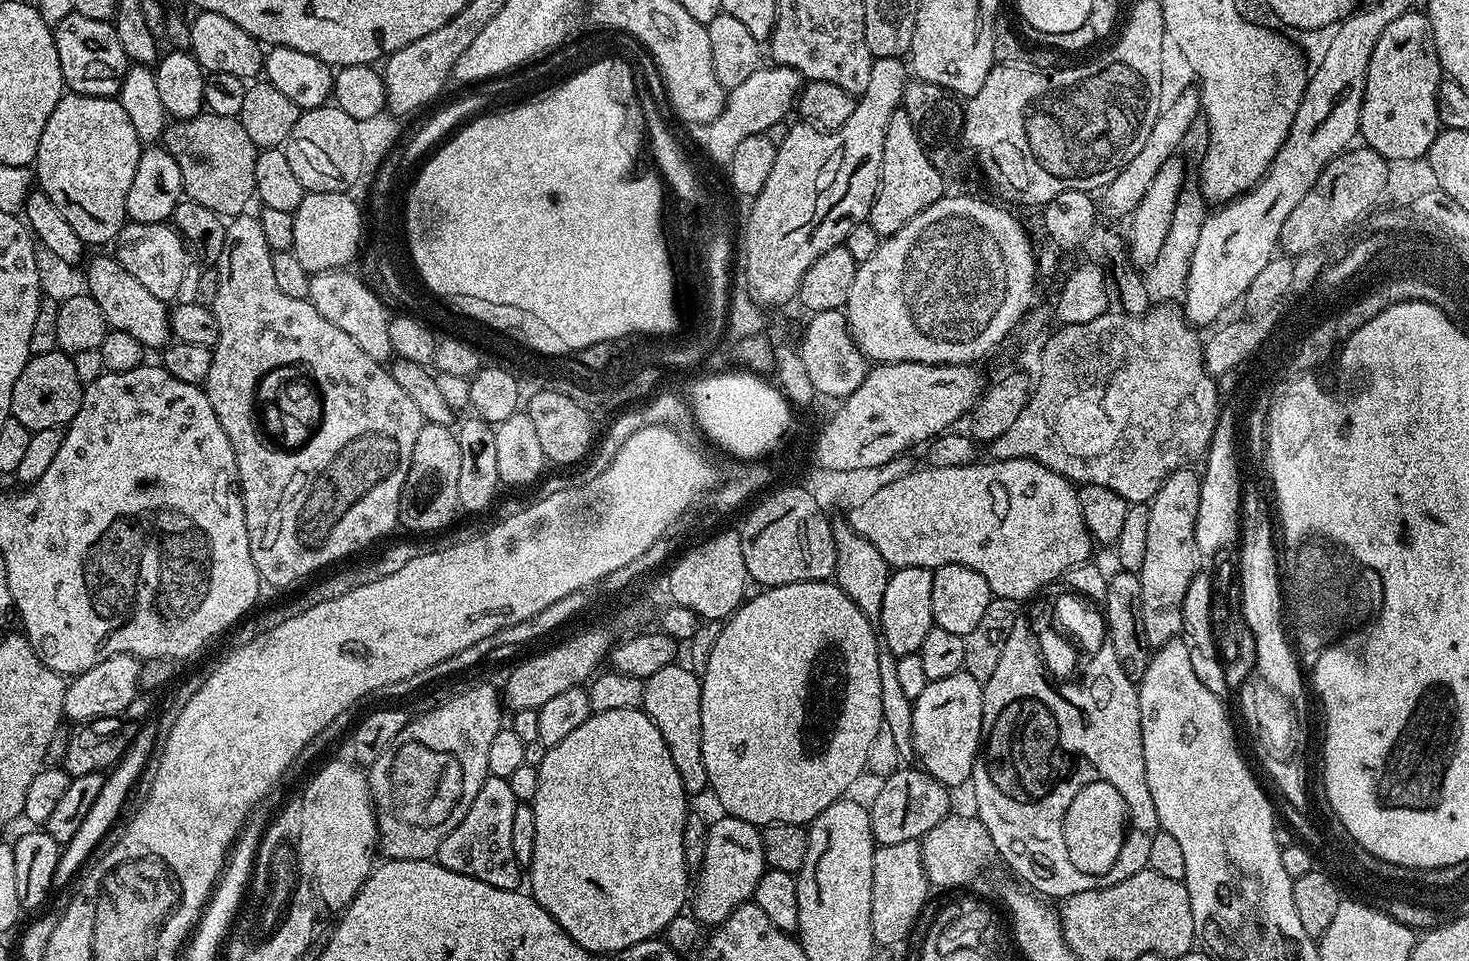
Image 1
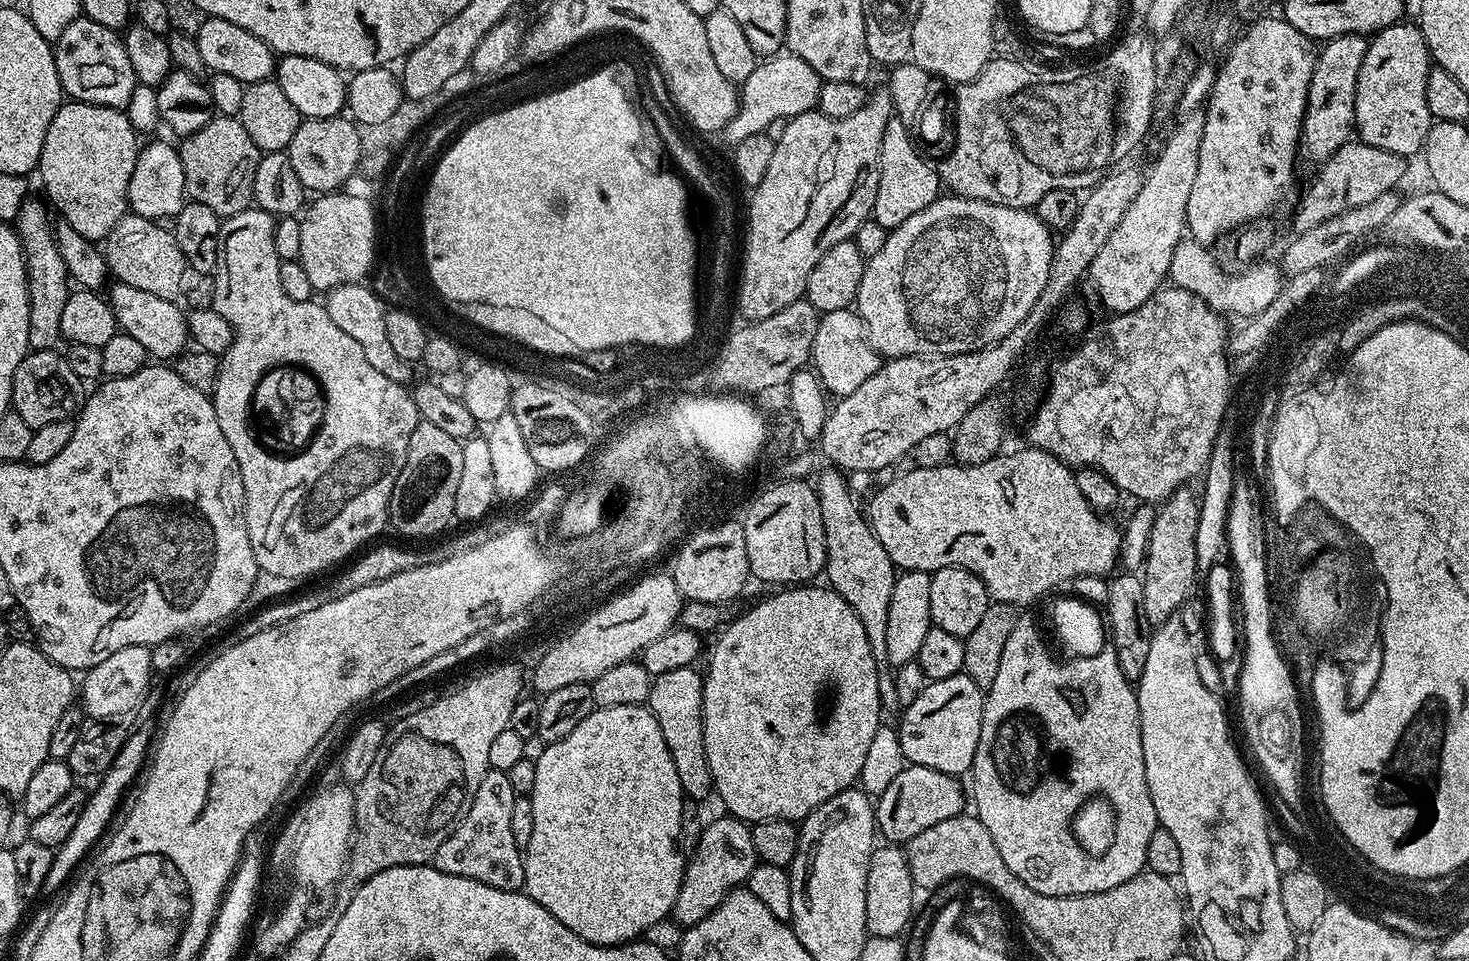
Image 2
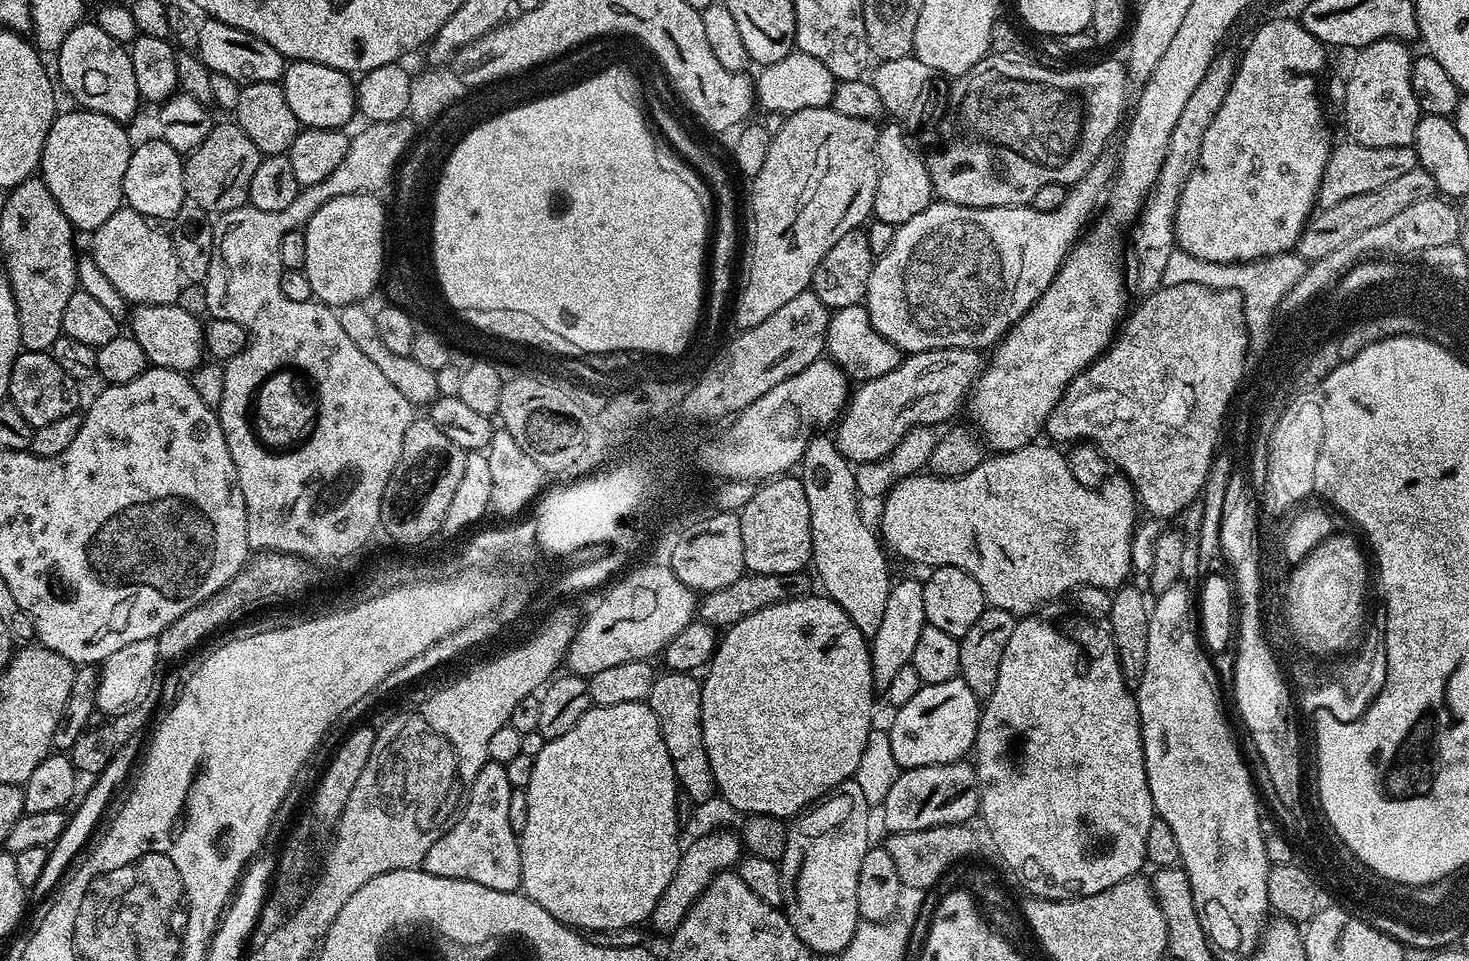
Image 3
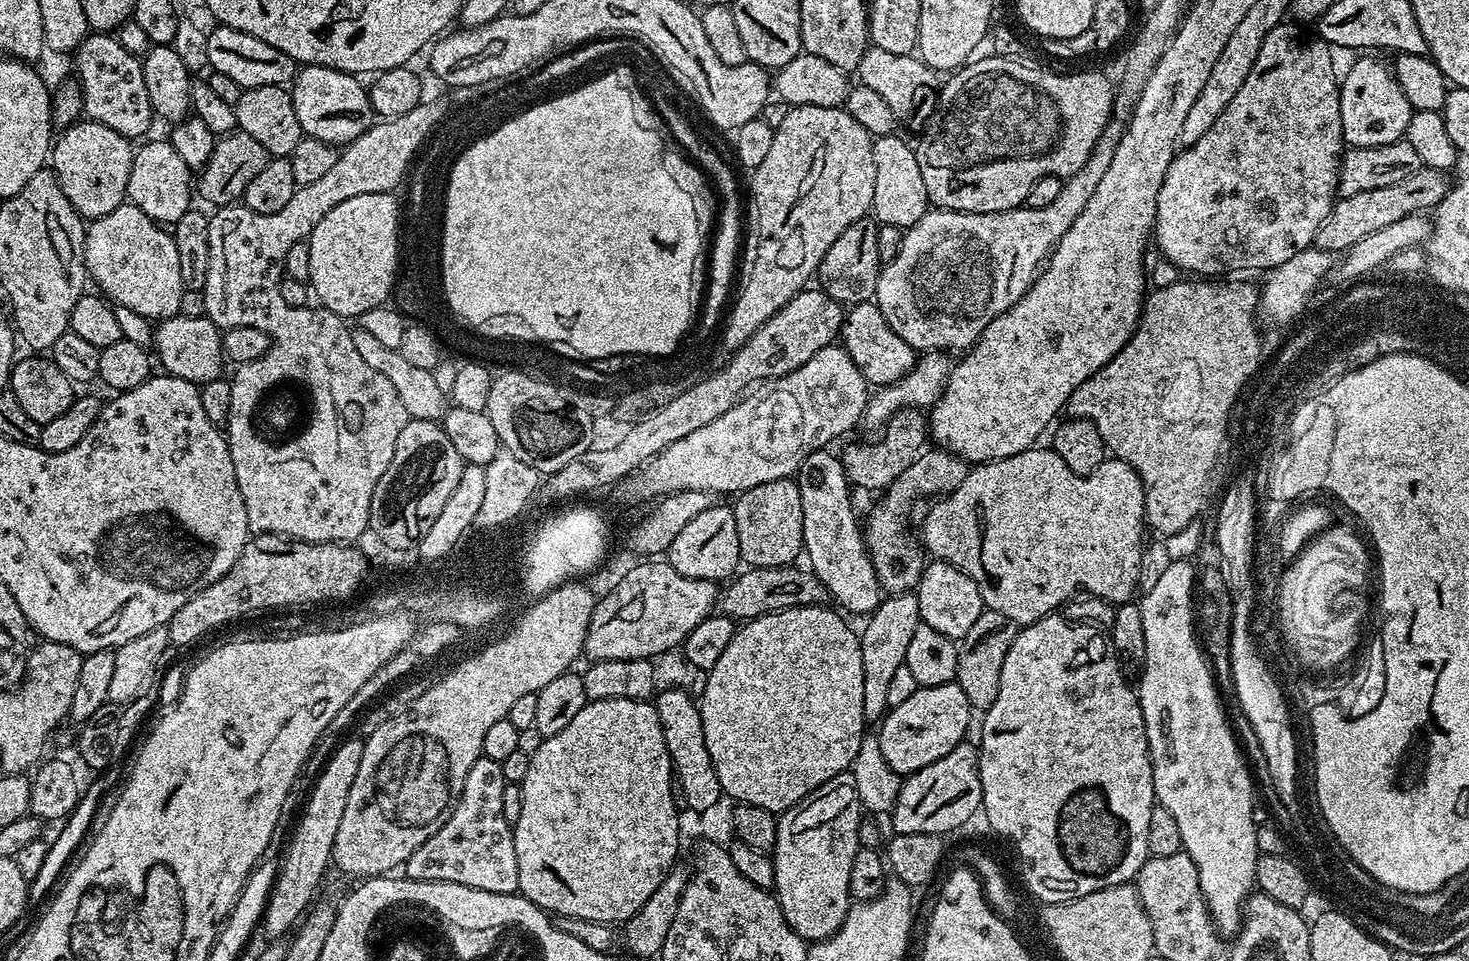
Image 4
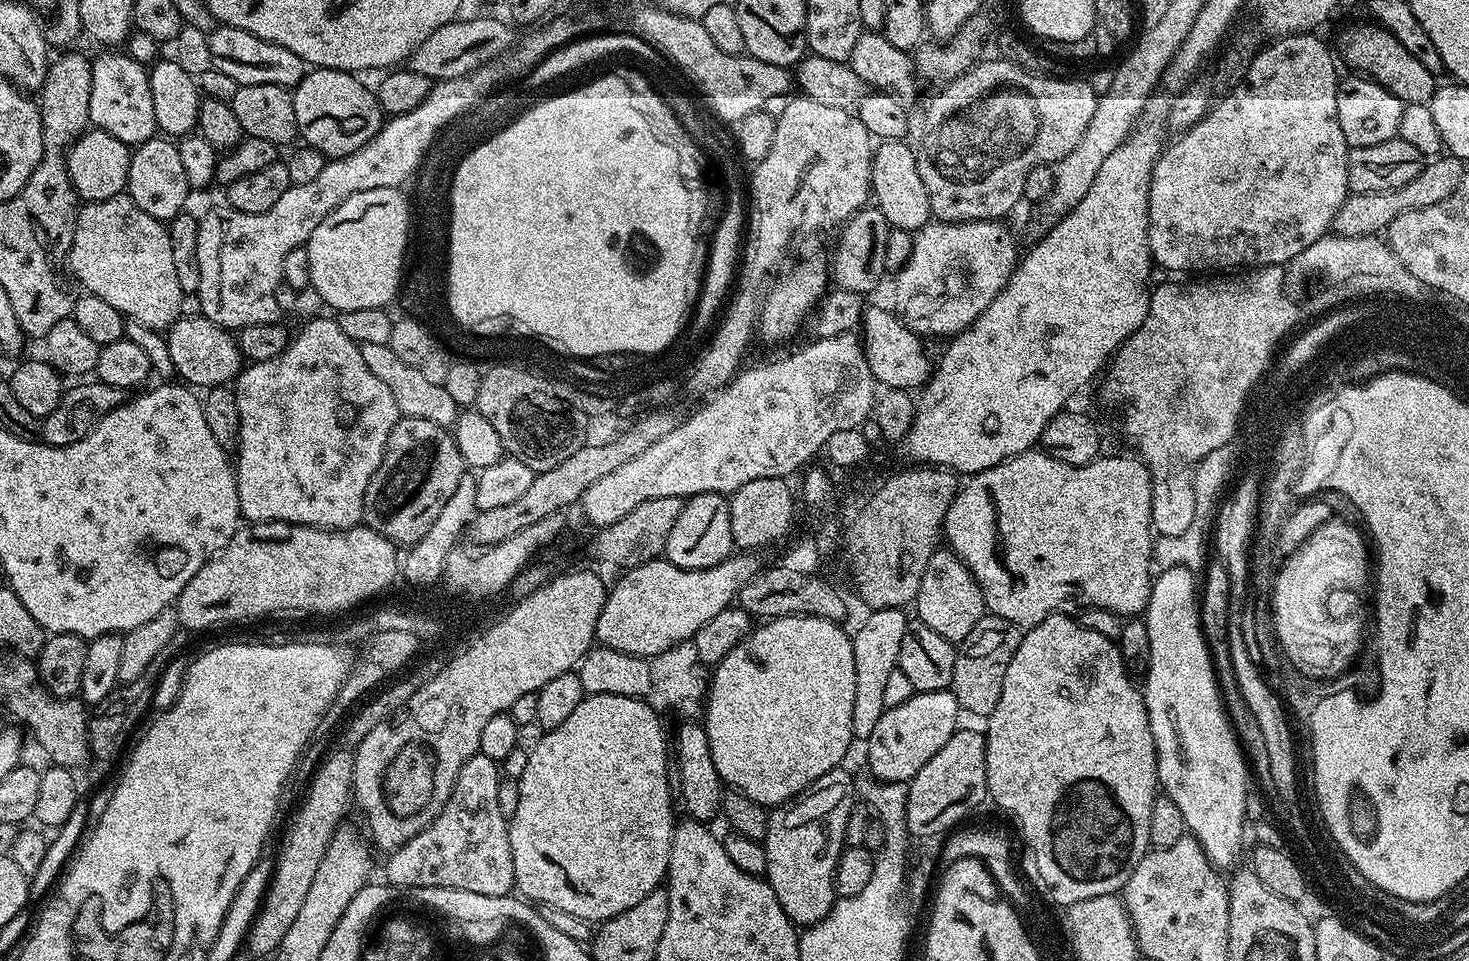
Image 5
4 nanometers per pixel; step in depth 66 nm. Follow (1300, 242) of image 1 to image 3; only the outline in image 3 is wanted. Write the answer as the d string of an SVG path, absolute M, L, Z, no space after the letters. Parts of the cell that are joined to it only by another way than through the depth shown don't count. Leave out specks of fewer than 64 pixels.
M1355 142L1337 143L1333 147L1330 158L1326 162L1326 170L1322 174L1318 204L1321 209L1338 206L1342 198L1354 198L1354 194L1366 194L1369 190L1378 190L1378 186L1386 186L1386 182L1395 182L1402 174L1410 174L1418 166L1415 147L1412 146L1362 146Z

